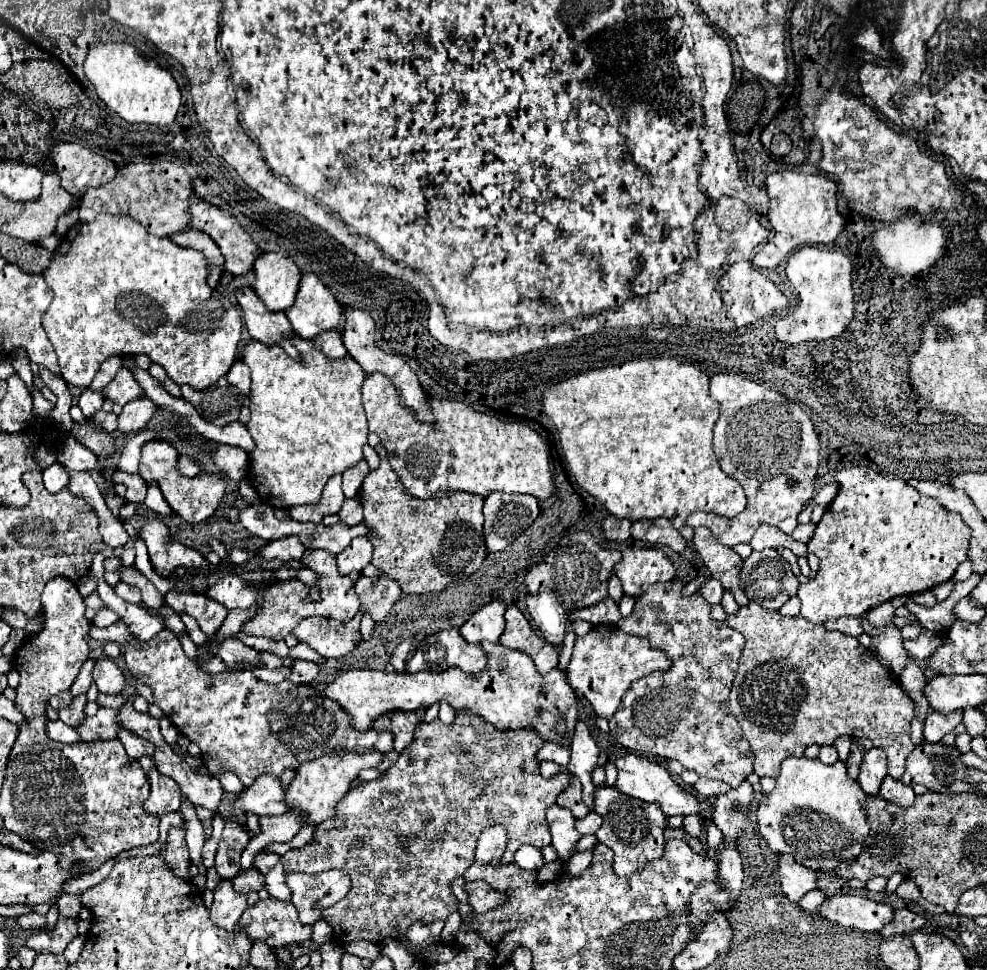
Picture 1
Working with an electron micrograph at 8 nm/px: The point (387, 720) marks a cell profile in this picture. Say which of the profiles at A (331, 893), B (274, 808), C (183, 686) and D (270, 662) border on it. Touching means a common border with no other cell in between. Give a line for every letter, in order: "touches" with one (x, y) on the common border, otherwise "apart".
A: apart
B: apart
C: touches (385, 731)
D: apart

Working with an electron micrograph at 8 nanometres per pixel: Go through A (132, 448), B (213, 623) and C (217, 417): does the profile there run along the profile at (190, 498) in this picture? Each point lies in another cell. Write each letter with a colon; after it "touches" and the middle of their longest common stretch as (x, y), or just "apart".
A: touches (140, 452)
B: apart
C: apart

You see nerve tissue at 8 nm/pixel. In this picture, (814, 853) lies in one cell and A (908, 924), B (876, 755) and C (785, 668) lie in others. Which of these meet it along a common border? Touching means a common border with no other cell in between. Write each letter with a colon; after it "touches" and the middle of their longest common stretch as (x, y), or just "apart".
A: apart
B: touches (862, 787)
C: touches (783, 760)

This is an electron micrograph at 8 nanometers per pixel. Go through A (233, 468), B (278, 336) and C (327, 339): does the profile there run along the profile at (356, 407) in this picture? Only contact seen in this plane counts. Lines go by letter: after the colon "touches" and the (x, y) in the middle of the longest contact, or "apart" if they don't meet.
A: touches (249, 464)
B: touches (282, 347)
C: touches (324, 353)

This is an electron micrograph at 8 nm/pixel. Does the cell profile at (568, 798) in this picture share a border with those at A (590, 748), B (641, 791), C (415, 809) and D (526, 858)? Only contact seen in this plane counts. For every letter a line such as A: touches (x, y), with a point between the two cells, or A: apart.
A: touches (581, 793)
B: apart
C: touches (564, 789)
D: apart

